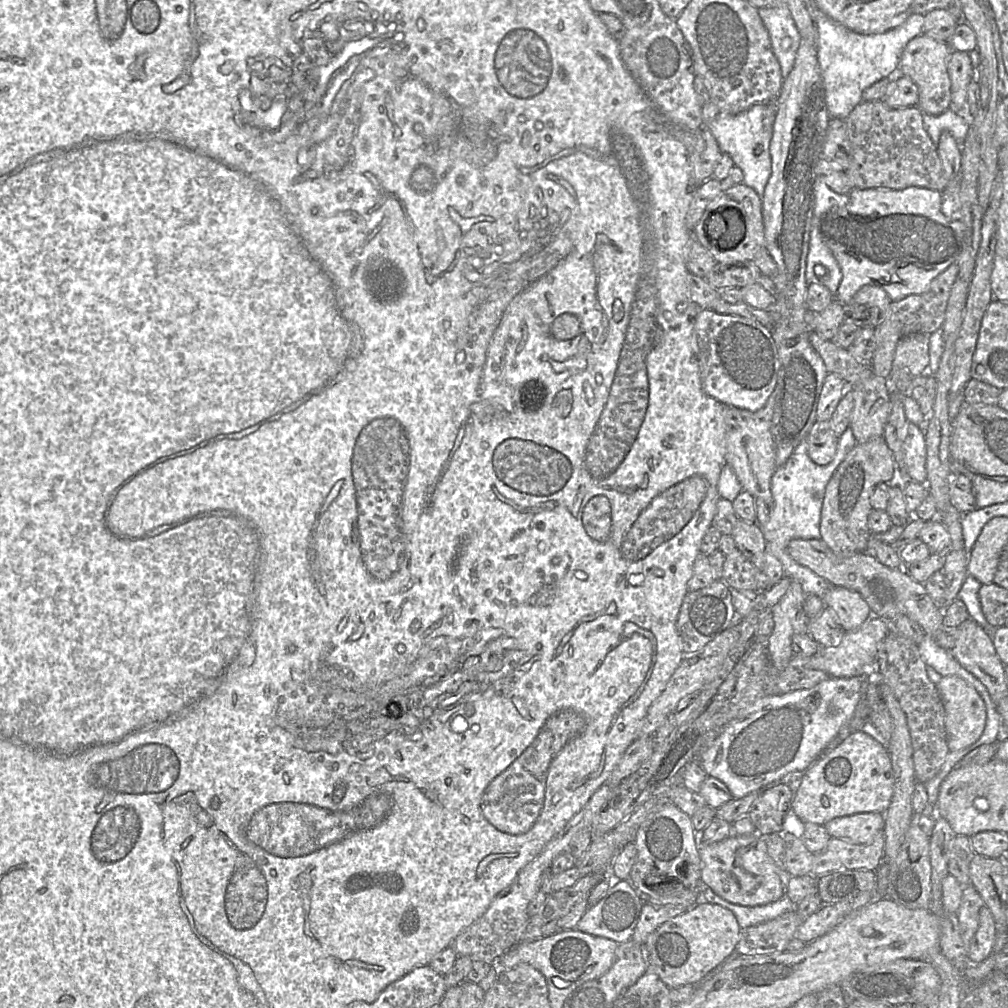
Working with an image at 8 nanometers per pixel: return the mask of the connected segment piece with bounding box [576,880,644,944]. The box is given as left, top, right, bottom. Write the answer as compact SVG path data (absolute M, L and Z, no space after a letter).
M614 880L607 894L595 905L589 906L577 924L580 931L624 943L633 938L644 902L628 880Z

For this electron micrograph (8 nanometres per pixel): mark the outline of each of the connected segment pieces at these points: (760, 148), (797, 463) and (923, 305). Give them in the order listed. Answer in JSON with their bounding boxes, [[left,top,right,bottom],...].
[[706,104,774,199],[761,427,855,598],[870,262,958,379]]

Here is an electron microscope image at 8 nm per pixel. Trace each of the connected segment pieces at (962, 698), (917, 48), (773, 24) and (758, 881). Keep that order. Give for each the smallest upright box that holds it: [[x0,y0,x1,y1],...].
[[936,675,986,751],[898,34,952,116],[758,1,801,79],[698,833,786,907]]

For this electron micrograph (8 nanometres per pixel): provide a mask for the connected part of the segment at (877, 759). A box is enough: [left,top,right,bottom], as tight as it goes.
[792,730,894,826]

